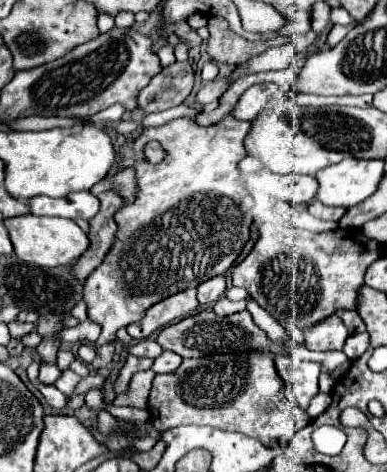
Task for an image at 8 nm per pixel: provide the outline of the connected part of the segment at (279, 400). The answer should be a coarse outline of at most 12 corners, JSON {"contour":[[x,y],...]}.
{"contour":[[268,352],[156,374],[158,432],[198,424],[286,448],[312,418]]}

